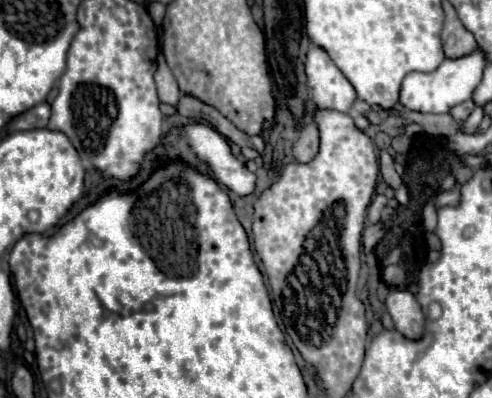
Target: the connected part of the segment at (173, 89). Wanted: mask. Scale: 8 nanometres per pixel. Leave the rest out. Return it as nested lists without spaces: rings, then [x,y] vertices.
[[[162,53],[158,55],[158,71],[156,71],[156,89],[158,89],[158,99],[162,103],[168,103],[168,105],[176,105],[178,103],[178,97],[180,97],[180,89],[178,89],[178,83],[172,75],[172,71],[168,69]]]

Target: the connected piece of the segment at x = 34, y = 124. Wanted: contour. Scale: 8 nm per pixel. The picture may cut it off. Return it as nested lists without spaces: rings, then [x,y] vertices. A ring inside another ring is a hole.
[[[44,101],[36,107],[32,107],[30,111],[18,115],[16,119],[12,119],[8,123],[8,131],[24,131],[24,129],[44,129],[48,125],[48,119],[52,115],[52,109],[50,109],[50,103]]]

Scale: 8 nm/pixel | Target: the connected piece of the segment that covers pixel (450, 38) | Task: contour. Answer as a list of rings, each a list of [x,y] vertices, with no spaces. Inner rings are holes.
[[[442,1],[446,19],[444,19],[444,31],[442,31],[442,43],[446,57],[462,57],[476,49],[474,35],[462,25],[454,5],[450,1]]]

